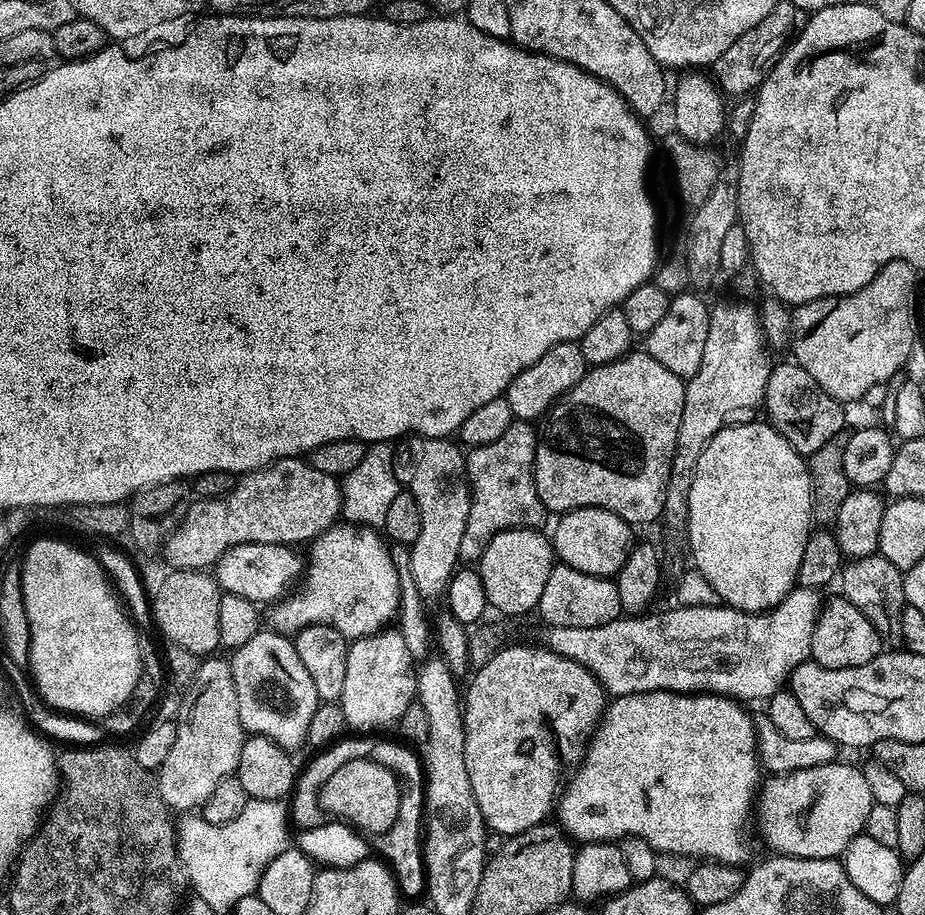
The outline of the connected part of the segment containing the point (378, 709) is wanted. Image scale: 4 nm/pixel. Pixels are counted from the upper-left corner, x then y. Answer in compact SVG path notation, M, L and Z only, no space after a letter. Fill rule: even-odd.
M381 630L351 641L346 654L346 683L342 686L342 694L338 701L340 709L344 712L345 725L349 729L356 728L352 730L372 730L368 728L384 728L387 724L395 725L417 699L416 674L414 659L407 650L406 639L399 630Z

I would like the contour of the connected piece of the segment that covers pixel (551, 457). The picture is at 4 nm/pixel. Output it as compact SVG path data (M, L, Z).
M647 350L629 351L627 356L618 358L609 364L598 364L589 367L575 386L557 403L553 404L543 421L544 429L541 427L536 441L536 489L538 498L543 502L549 513L563 514L573 512L575 508L601 508L610 510L610 514L618 514L627 524L639 526L639 524L652 524L661 519L664 514L664 503L666 502L666 482L670 482L672 473L672 459L674 458L674 446L678 442L678 425L682 423L682 406L684 405L685 381L678 374L666 370L658 358L654 358Z

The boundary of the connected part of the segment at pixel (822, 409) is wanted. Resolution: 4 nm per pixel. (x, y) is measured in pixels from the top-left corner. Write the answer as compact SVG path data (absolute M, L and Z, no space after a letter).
M795 362L789 364L776 364L773 367L770 378L766 382L762 408L768 411L767 419L773 428L778 429L794 446L794 450L801 456L807 458L814 454L814 450L819 450L821 446L826 446L830 438L834 438L838 433L845 431L844 408L845 405L839 400L835 400L806 370L802 365Z

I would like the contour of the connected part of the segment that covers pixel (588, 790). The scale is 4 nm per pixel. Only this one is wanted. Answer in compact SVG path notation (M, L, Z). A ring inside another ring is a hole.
M643 692L642 694L630 694L629 696L617 696L611 701L608 711L604 715L604 719L600 722L600 727L596 729L590 741L590 751L586 758L586 763L579 769L580 776L575 780L572 787L565 787L562 795L558 800L558 817L559 823L563 826L565 831L568 831L571 835L576 834L579 841L591 842L593 840L611 840L613 842L619 841L626 836L637 836L642 838L646 842L650 842L650 846L657 854L663 854L664 852L668 856L693 856L693 861L696 862L715 862L717 864L728 864L731 866L743 865L743 860L748 856L748 840L744 837L744 827L748 824L748 815L753 815L754 805L758 800L758 789L761 787L762 779L760 780L760 772L762 773L762 760L758 755L758 739L756 737L756 725L753 717L748 717L748 712L741 701L730 697L723 696L721 694L713 694L711 692Z

